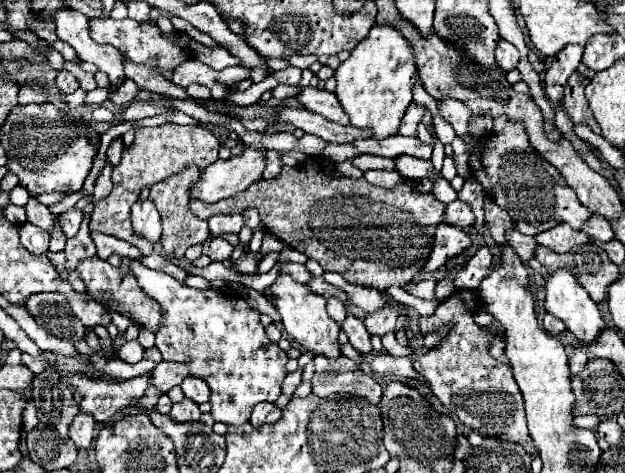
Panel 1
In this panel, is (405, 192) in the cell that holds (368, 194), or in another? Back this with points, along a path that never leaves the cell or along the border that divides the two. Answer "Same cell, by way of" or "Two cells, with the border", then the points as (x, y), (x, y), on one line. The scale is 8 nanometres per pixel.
Same cell, by way of (386, 198)

